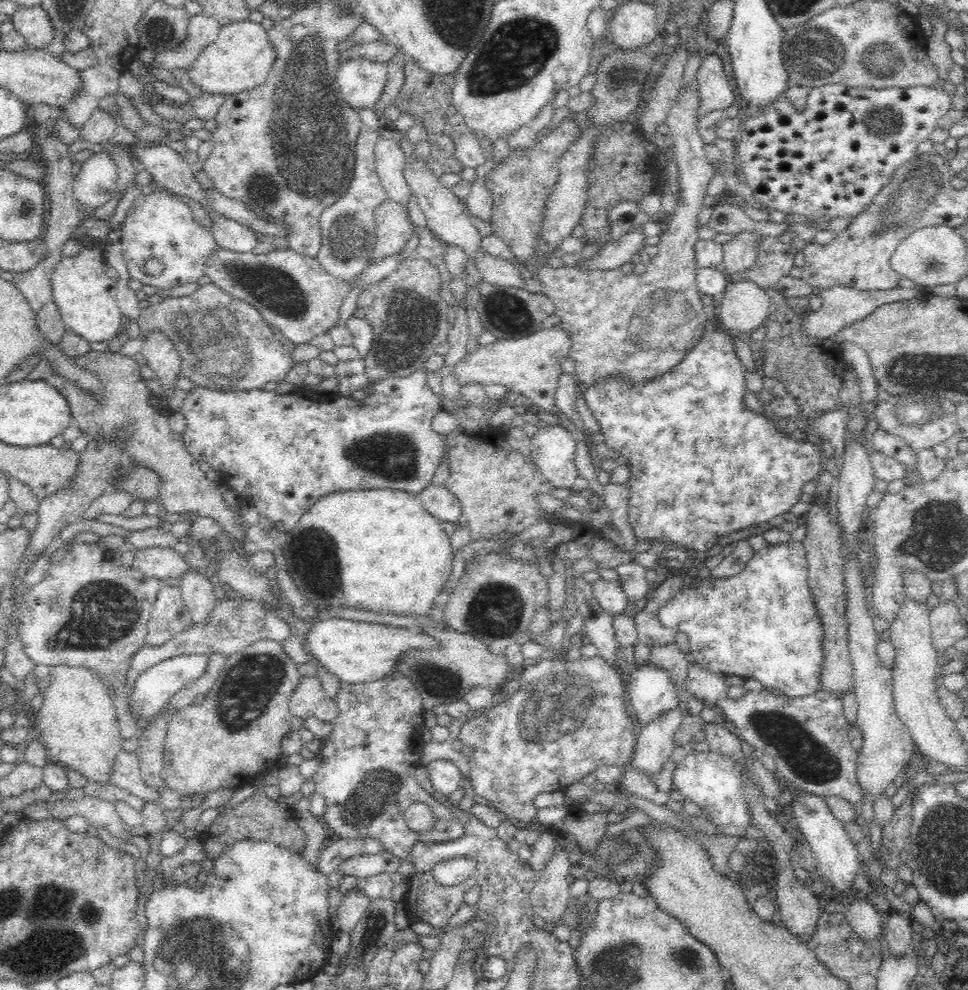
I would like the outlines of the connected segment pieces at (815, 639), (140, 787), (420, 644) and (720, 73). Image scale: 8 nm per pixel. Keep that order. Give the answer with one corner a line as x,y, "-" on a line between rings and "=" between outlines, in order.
788,540
778,546
762,548
752,556
740,574
730,578
712,578
708,572
694,576
692,584
676,592
676,596
660,610
660,622
678,634
684,634
690,642
690,654
694,660
718,674
740,676
742,680
754,678
764,690
780,694
784,698
802,698
818,692
820,664
822,664
822,630
816,620
812,596
806,586
808,554
804,542
=
122,750
118,754
110,782
112,782
112,786
124,790
126,794
142,798
142,802
158,802
160,804
158,792
148,790
146,784
142,782
142,772
140,772
140,762
138,762
136,752
=
324,618
316,624
310,624
304,636
304,654
308,662
320,662
320,666
332,672
342,684
356,684
366,680
378,680
382,676
394,674
392,666
398,660
400,652
406,648
424,648
434,646
434,642
416,632
416,628
392,628
384,624
354,622
344,618
=
708,52
700,64
696,78
696,100
696,124
710,112
724,112
726,108
734,106
736,94
724,74
722,60
714,52

